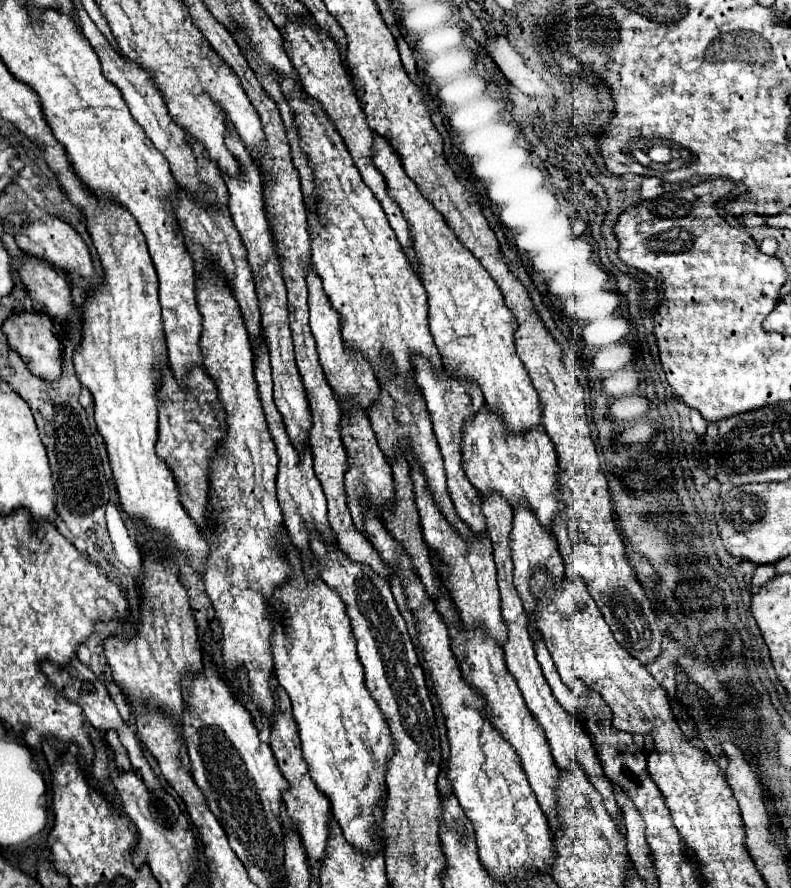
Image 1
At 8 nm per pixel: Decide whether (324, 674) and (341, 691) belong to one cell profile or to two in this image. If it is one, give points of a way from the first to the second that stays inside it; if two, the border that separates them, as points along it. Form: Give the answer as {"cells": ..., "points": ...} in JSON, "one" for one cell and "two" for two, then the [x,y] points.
{"cells":"one","points":[[342,687]]}

